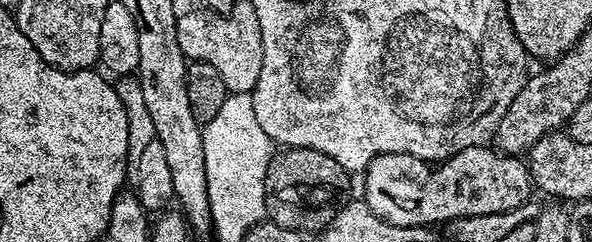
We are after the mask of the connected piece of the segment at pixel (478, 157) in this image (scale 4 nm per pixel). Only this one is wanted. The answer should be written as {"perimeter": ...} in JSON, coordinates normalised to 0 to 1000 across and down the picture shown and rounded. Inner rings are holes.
{"perimeter":[[[821,599],[785,612],[762,653],[740,678],[711,661],[704,645],[689,636],[645,636],[620,682],[613,736],[611,831],[623,843],[623,860],[644,909],[657,909],[657,926],[679,934],[725,934],[735,917],[753,926],[769,901],[813,893],[819,876],[860,876],[870,868],[899,814],[900,756],[897,711],[889,665],[877,645],[851,645]]]}

